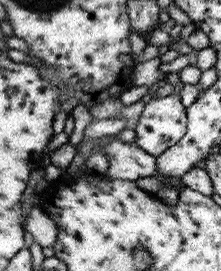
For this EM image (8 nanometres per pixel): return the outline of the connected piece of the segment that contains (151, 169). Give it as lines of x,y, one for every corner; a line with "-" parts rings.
112,137
107,143
101,144
101,150
108,159
112,179
138,182
155,173
155,156
150,156
134,142
121,142

